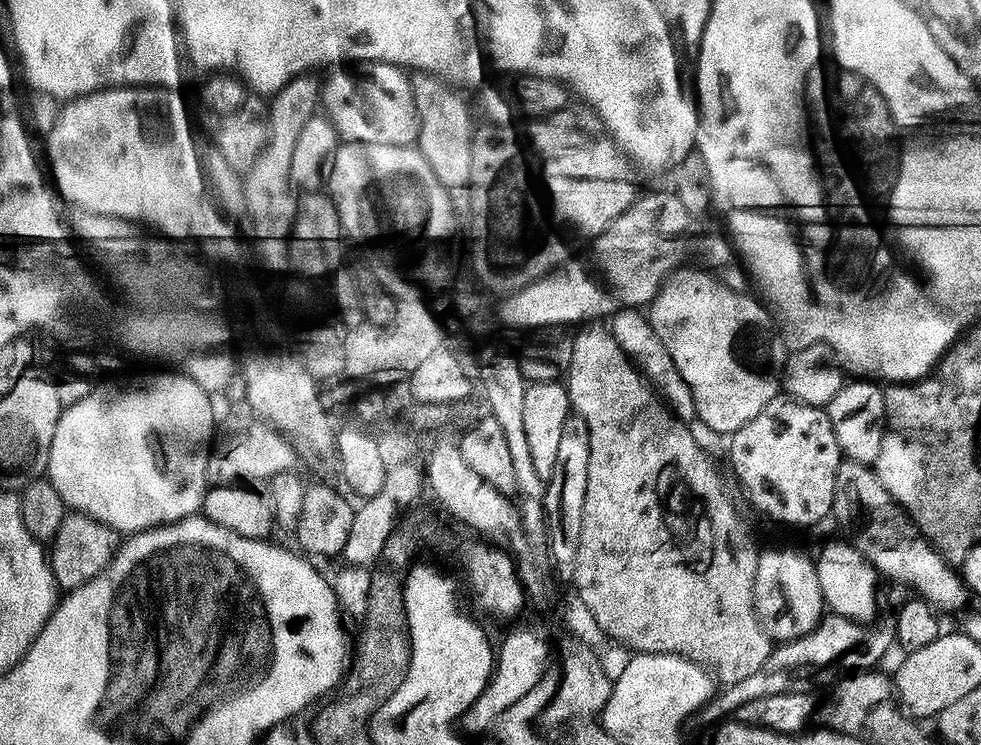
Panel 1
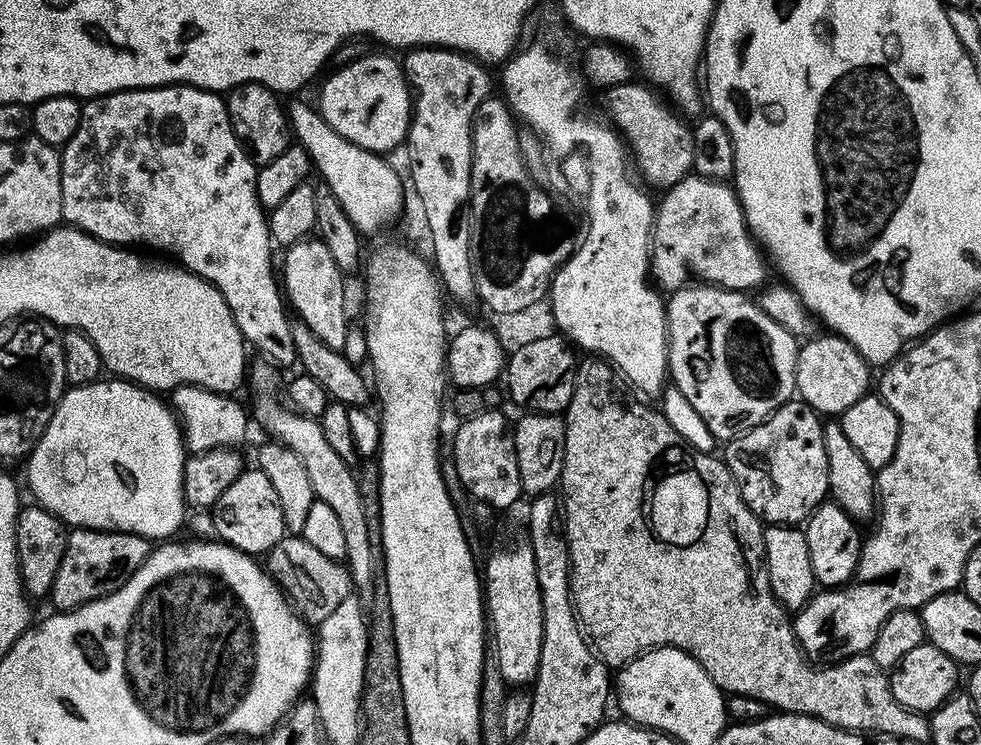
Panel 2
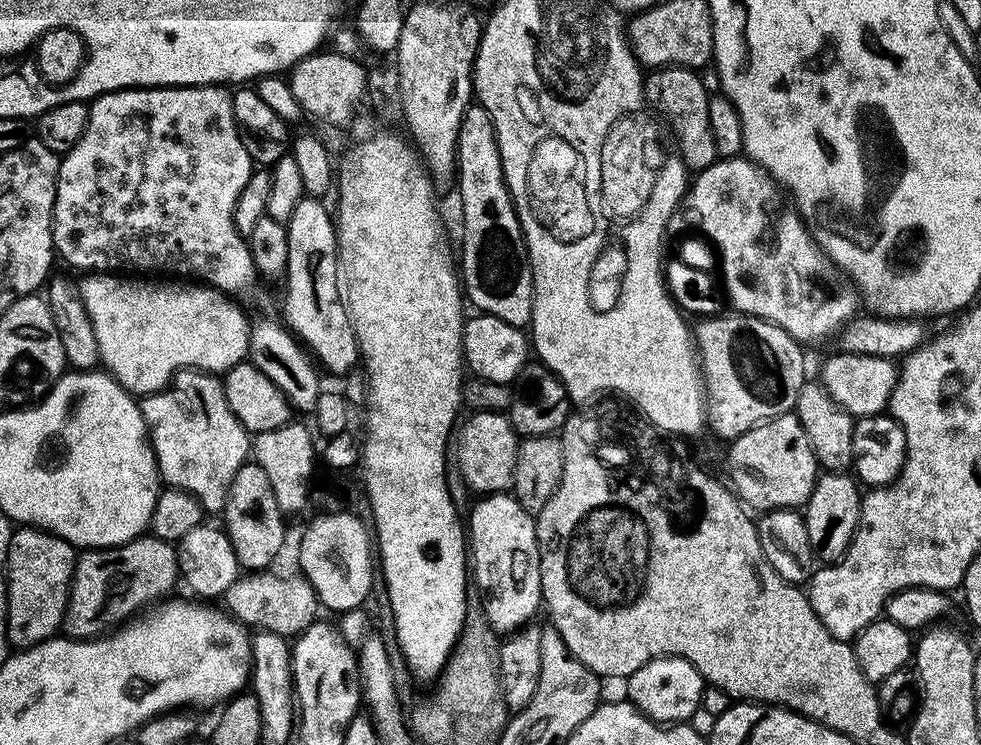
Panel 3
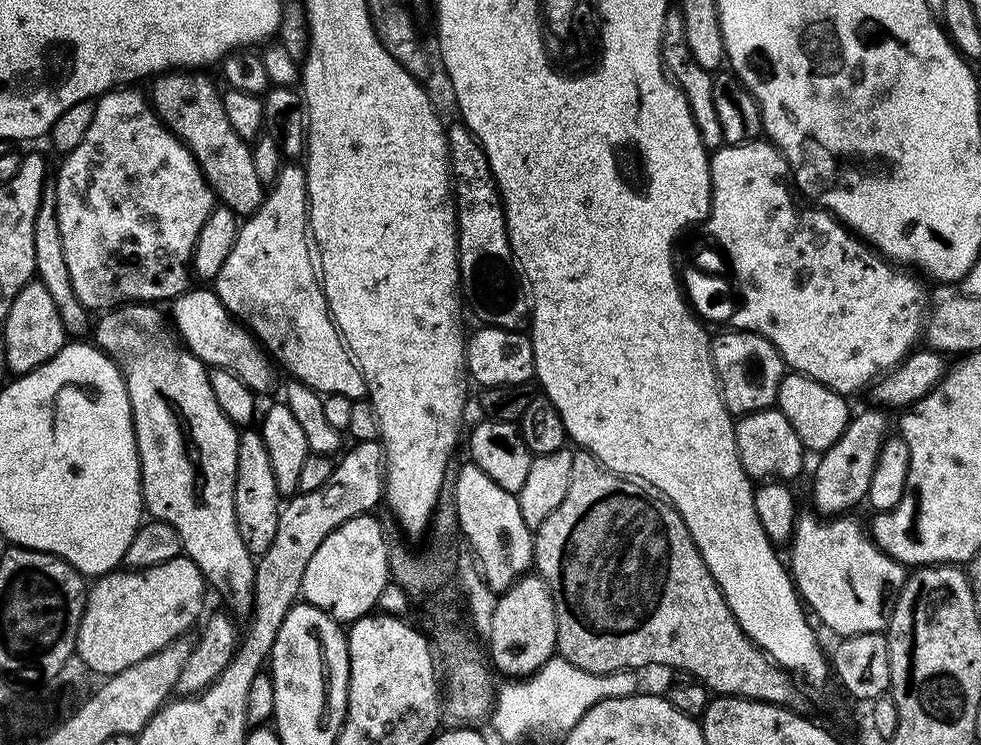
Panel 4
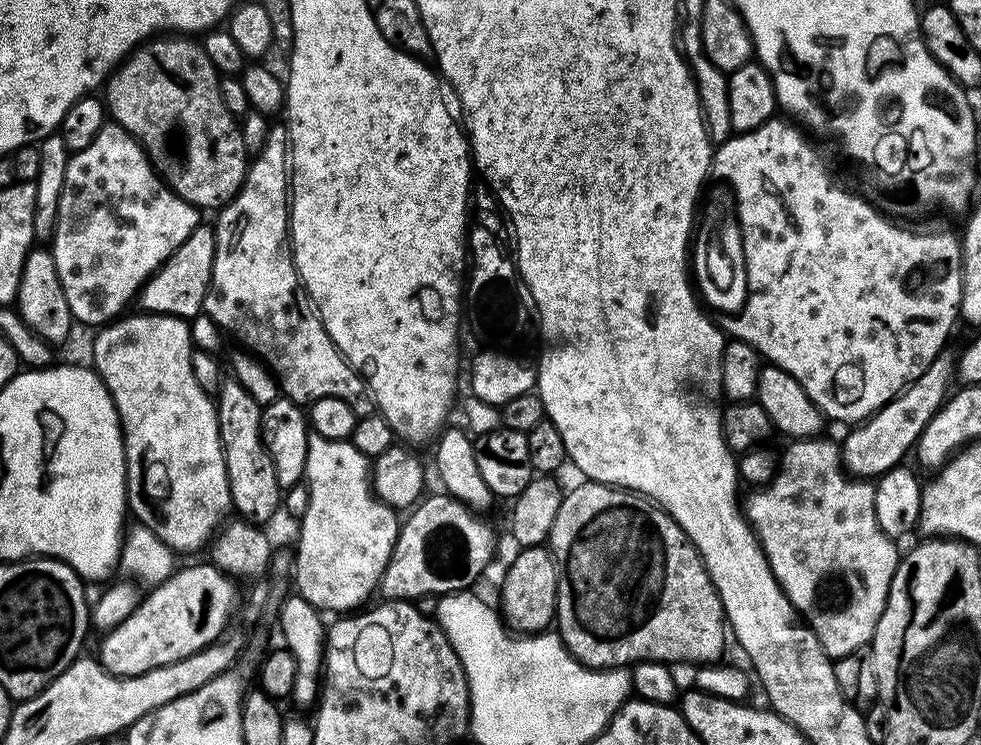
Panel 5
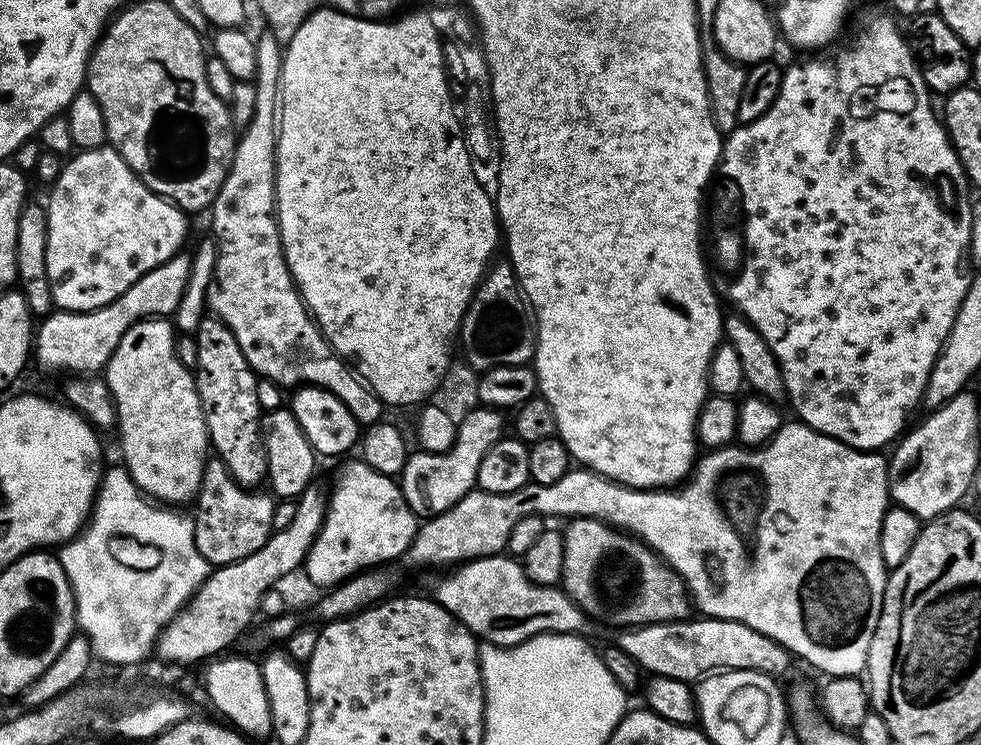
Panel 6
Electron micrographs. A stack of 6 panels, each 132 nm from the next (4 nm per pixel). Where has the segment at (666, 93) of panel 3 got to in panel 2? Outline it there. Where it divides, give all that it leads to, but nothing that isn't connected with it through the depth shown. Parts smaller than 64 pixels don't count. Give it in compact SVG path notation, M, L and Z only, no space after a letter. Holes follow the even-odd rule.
M636 83L619 84L607 89L605 96L608 97L604 100L608 107L607 119L626 141L634 157L635 167L637 164L644 175L643 183L653 184L659 190L667 190L682 182L682 178L693 171L697 144L692 141L692 128L679 120L681 117L665 103L661 93L647 83Z

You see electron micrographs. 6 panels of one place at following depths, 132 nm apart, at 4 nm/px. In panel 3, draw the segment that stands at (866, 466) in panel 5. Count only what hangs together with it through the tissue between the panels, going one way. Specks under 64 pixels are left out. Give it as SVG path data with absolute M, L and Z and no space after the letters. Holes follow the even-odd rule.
M825 471L817 479L807 504L802 508L806 534L810 534L812 554L817 561L835 562L846 554L856 533L856 527L860 525L861 499L861 485L847 471Z

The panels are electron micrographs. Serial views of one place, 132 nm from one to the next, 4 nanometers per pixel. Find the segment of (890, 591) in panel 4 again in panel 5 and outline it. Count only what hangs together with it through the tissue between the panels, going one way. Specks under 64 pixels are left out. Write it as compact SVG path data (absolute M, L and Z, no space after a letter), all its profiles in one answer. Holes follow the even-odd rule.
M813 438L810 440L792 440L789 448L782 452L778 460L775 476L767 484L757 487L749 496L746 496L746 515L749 524L752 525L756 539L760 541L762 550L772 567L772 573L776 575L776 581L780 583L782 591L790 598L790 602L806 621L809 628L818 638L818 642L824 647L824 652L829 658L848 656L851 652L861 651L865 646L871 645L872 635L878 626L878 618L882 618L882 610L886 606L886 598L890 590L890 582L896 573L896 565L900 563L901 553L896 552L897 541L887 536L878 526L878 518L874 514L875 487L867 479L853 478L842 467L842 448L839 443L831 444L825 438Z

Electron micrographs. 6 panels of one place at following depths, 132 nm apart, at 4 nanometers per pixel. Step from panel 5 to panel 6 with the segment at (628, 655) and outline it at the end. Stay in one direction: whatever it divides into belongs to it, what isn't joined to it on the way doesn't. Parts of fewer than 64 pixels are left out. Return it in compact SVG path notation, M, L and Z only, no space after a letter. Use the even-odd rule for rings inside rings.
M577 516L571 521L568 529L564 528L562 535L564 539L564 569L562 577L562 588L570 599L587 615L589 618L600 616L604 624L624 624L620 626L639 626L641 624L666 624L670 620L682 620L689 615L690 597L685 589L684 582L678 573L673 572L657 553L653 552L647 544L636 538L629 538L623 531L617 530L602 520L594 520L591 516Z

